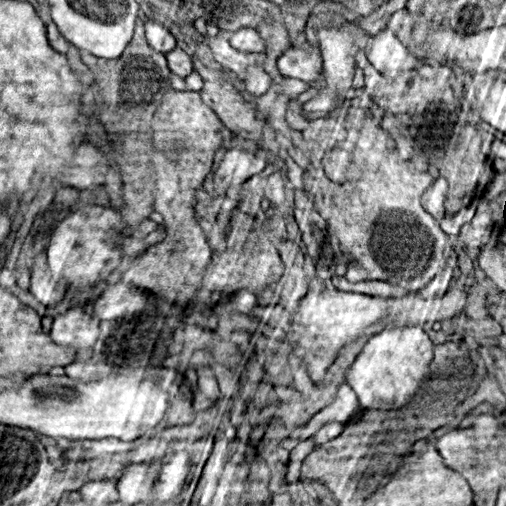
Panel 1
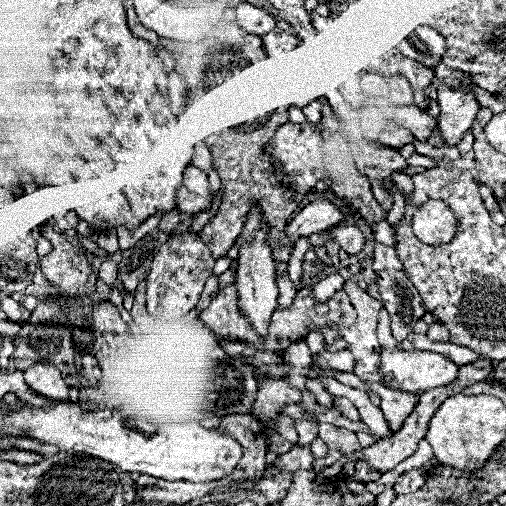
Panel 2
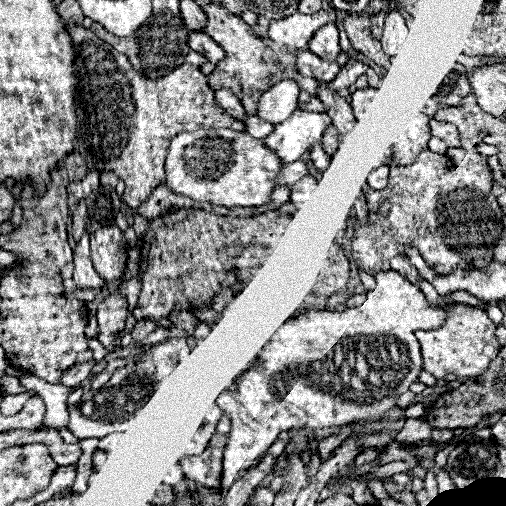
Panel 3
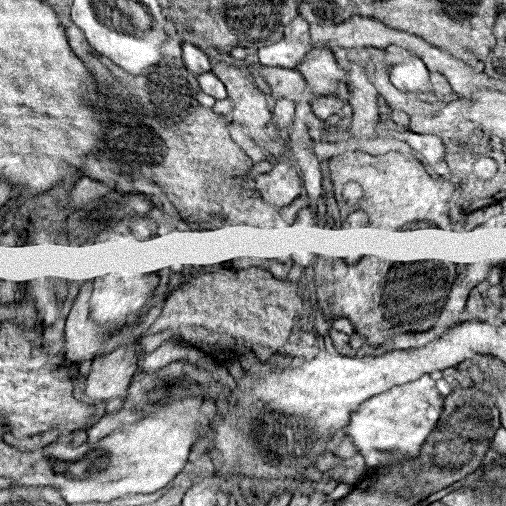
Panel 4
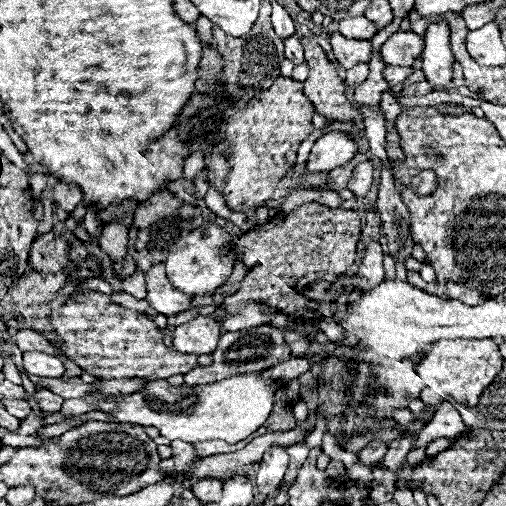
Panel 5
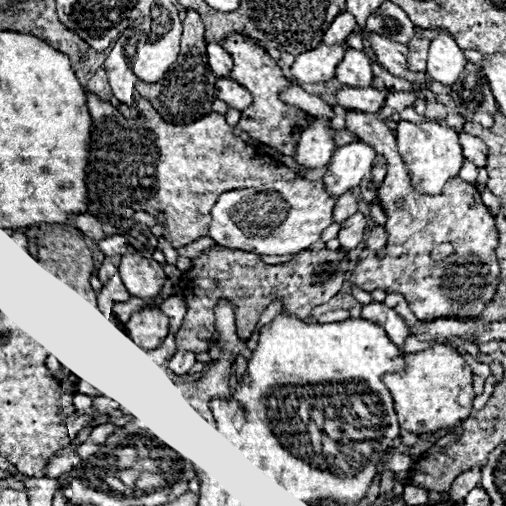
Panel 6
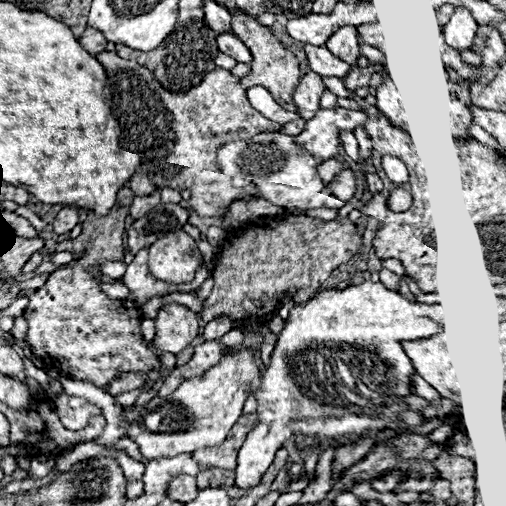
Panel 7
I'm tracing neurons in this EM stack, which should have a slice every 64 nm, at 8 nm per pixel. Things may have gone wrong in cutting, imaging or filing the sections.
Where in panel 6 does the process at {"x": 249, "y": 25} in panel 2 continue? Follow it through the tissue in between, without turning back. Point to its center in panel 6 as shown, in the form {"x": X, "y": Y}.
{"x": 220, "y": 62}

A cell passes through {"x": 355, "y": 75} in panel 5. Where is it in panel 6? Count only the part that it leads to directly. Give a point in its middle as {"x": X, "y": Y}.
{"x": 317, "y": 150}

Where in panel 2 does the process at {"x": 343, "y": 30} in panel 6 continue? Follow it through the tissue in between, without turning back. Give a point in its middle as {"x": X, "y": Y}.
{"x": 401, "y": 93}

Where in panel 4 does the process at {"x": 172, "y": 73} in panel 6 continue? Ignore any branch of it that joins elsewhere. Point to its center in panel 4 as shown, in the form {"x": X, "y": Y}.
{"x": 166, "y": 95}

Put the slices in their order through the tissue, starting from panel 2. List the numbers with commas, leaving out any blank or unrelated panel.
2, 1, 5, 4, 7, 3, 6

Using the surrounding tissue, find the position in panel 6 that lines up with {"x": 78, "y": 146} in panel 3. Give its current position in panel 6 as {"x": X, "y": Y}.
{"x": 97, "y": 212}

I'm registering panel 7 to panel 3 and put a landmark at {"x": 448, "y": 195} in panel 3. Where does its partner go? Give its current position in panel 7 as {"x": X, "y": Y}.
{"x": 484, "y": 226}

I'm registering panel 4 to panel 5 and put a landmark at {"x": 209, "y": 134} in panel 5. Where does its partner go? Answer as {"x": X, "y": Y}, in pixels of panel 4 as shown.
{"x": 145, "y": 157}

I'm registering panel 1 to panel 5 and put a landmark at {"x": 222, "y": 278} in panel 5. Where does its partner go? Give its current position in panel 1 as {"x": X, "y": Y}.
{"x": 104, "y": 263}

